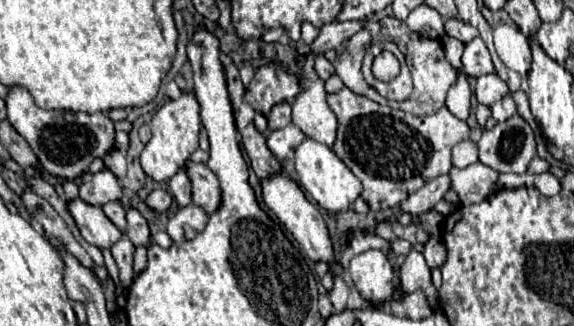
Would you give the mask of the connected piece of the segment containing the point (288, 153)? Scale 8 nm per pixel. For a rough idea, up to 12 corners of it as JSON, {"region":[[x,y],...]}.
{"region":[[289,124],[267,136],[277,160],[293,160],[307,134]]}

